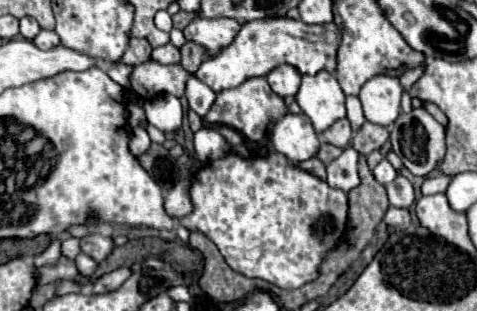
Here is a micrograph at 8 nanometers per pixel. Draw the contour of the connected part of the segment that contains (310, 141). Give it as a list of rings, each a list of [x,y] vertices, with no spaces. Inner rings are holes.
[[[286,114],[274,122],[270,142],[276,152],[284,154],[290,162],[312,158],[320,148],[320,138],[312,128],[306,114]]]

